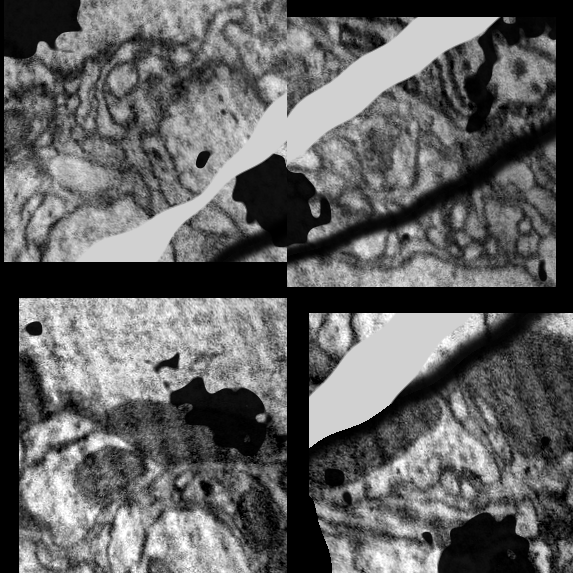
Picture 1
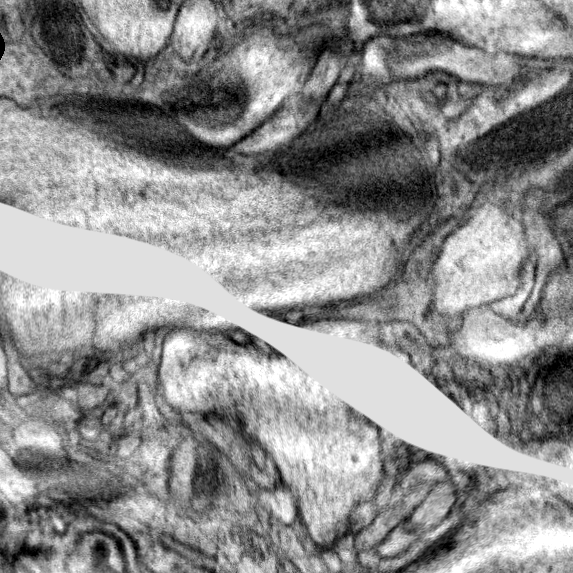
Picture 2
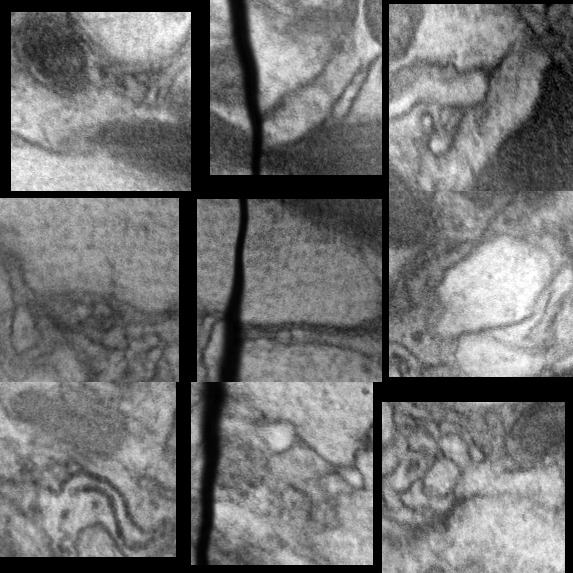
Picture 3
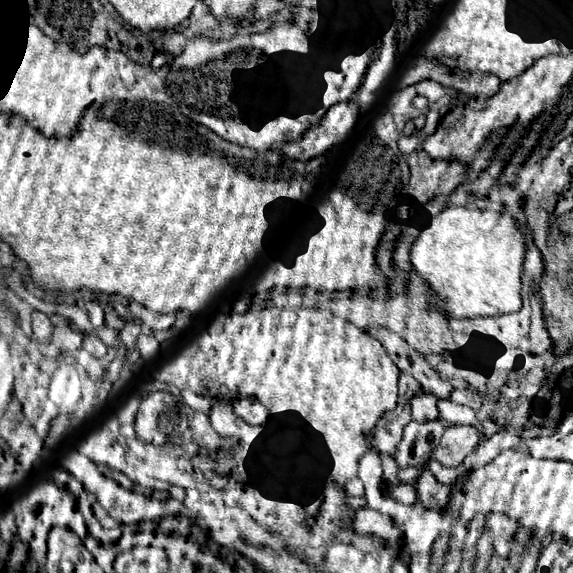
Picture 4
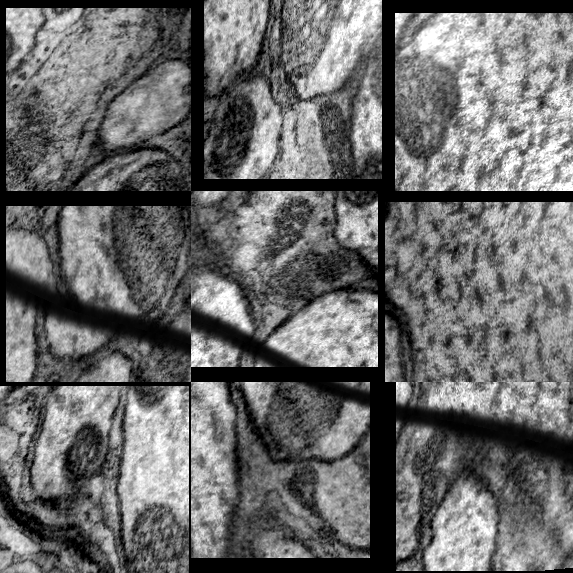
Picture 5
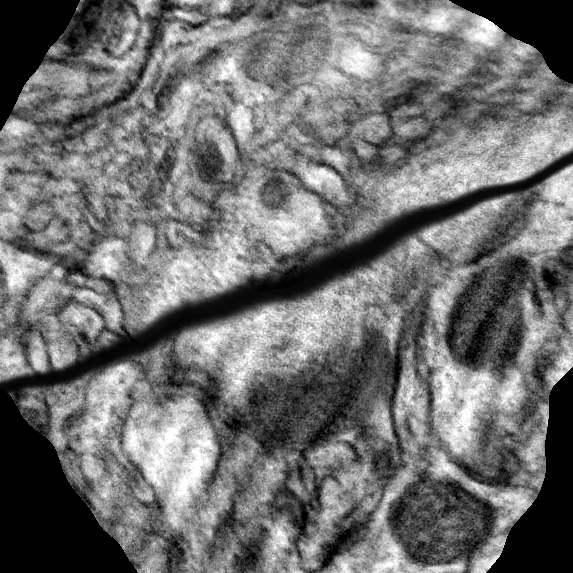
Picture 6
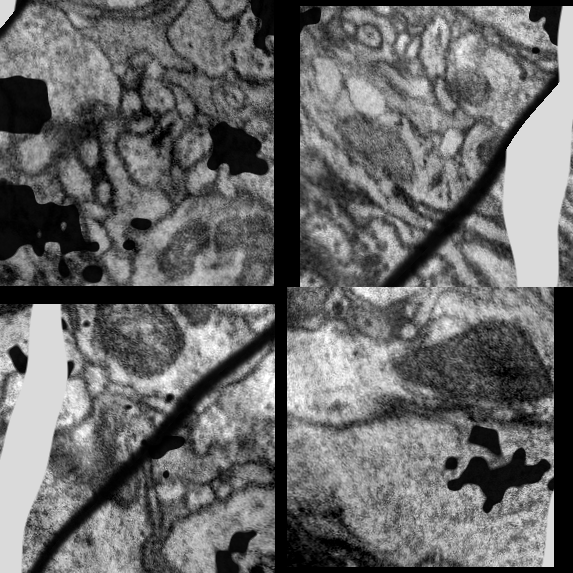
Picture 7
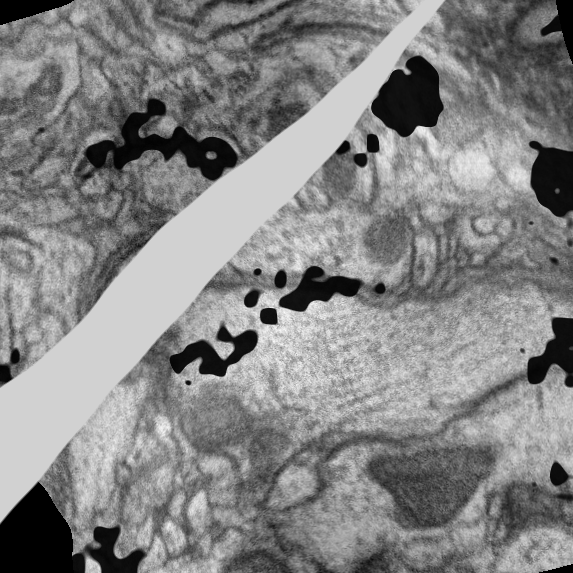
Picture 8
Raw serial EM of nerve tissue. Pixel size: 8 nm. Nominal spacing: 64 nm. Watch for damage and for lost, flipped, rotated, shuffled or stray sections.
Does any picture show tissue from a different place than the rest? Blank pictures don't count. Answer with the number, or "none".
5

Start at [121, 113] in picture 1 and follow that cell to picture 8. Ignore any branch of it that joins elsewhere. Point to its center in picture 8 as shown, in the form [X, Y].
[121, 180]

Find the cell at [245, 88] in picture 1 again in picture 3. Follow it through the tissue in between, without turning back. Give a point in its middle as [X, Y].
[322, 382]

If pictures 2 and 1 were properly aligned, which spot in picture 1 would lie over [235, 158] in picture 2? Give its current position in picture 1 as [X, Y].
[84, 421]

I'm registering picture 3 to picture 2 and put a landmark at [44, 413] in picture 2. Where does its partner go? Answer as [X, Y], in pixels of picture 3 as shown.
[46, 372]

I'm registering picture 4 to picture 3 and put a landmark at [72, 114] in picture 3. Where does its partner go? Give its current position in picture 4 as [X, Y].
[71, 81]

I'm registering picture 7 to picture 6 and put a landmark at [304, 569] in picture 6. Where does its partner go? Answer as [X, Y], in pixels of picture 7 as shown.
[217, 397]

